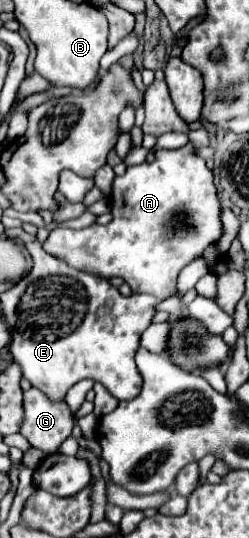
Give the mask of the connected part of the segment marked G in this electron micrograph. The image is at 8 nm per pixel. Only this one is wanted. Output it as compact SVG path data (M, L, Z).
M31 387L31 389L23 391L23 423L21 423L21 435L35 449L41 449L45 455L55 453L59 449L59 445L71 435L71 429L73 429L73 415L71 415L69 405L65 401L51 401L37 387Z

